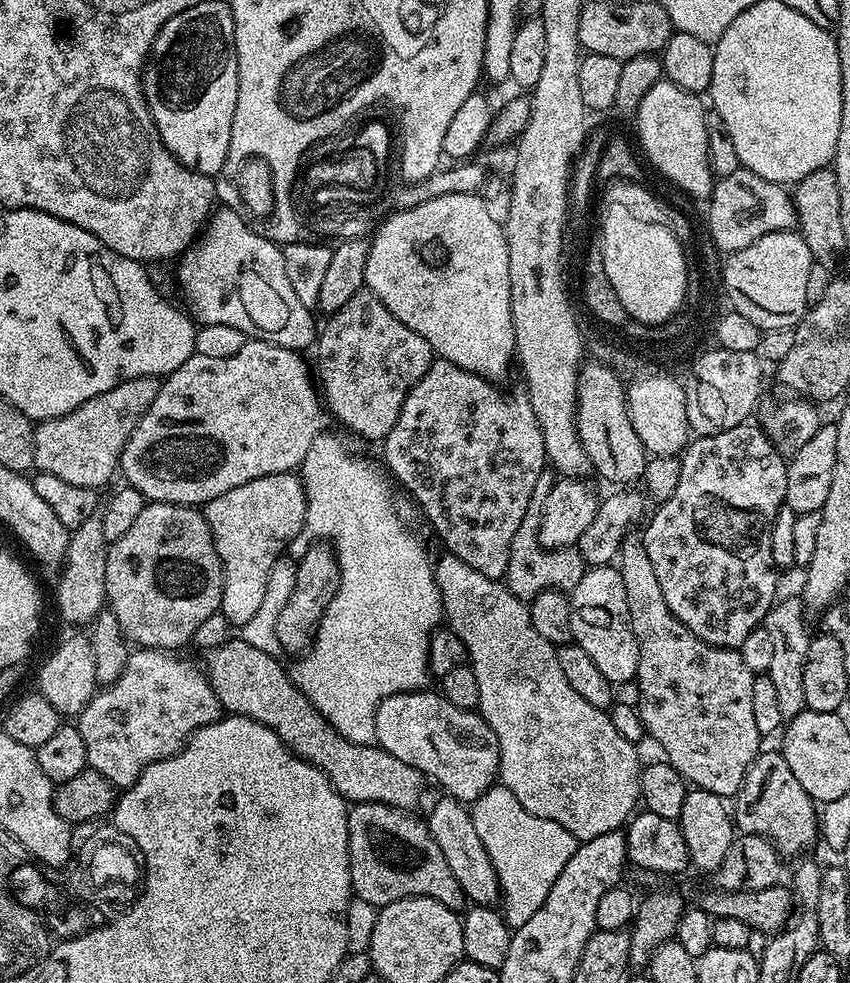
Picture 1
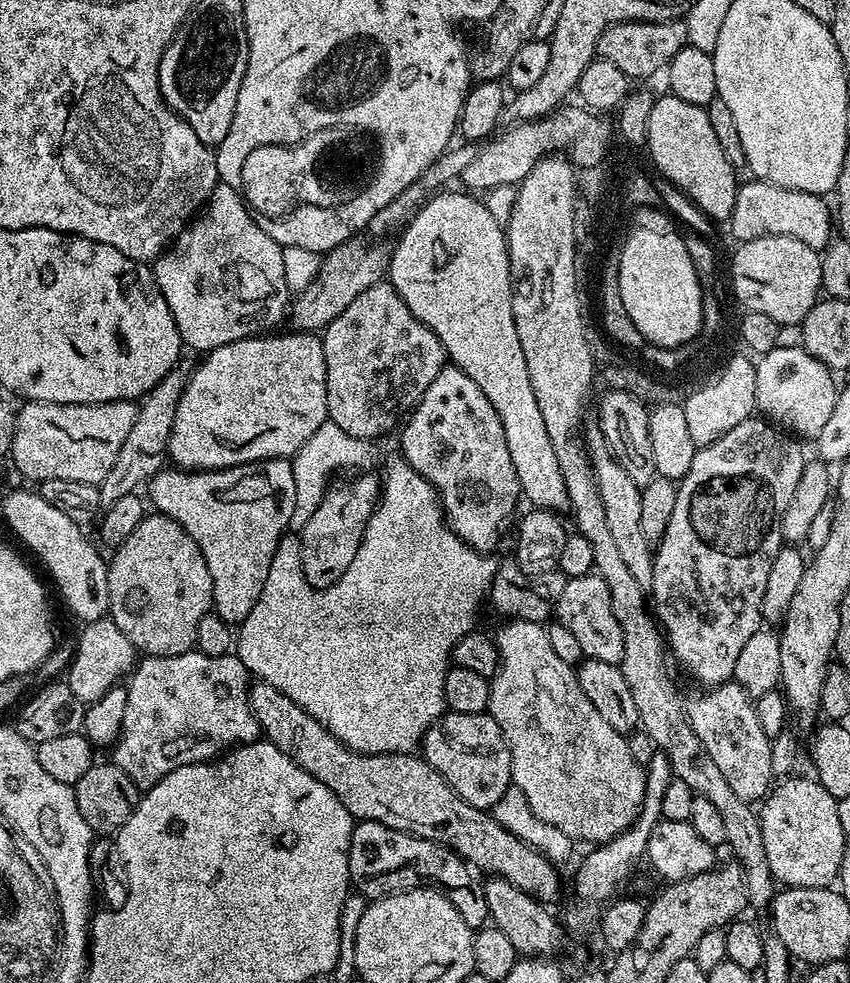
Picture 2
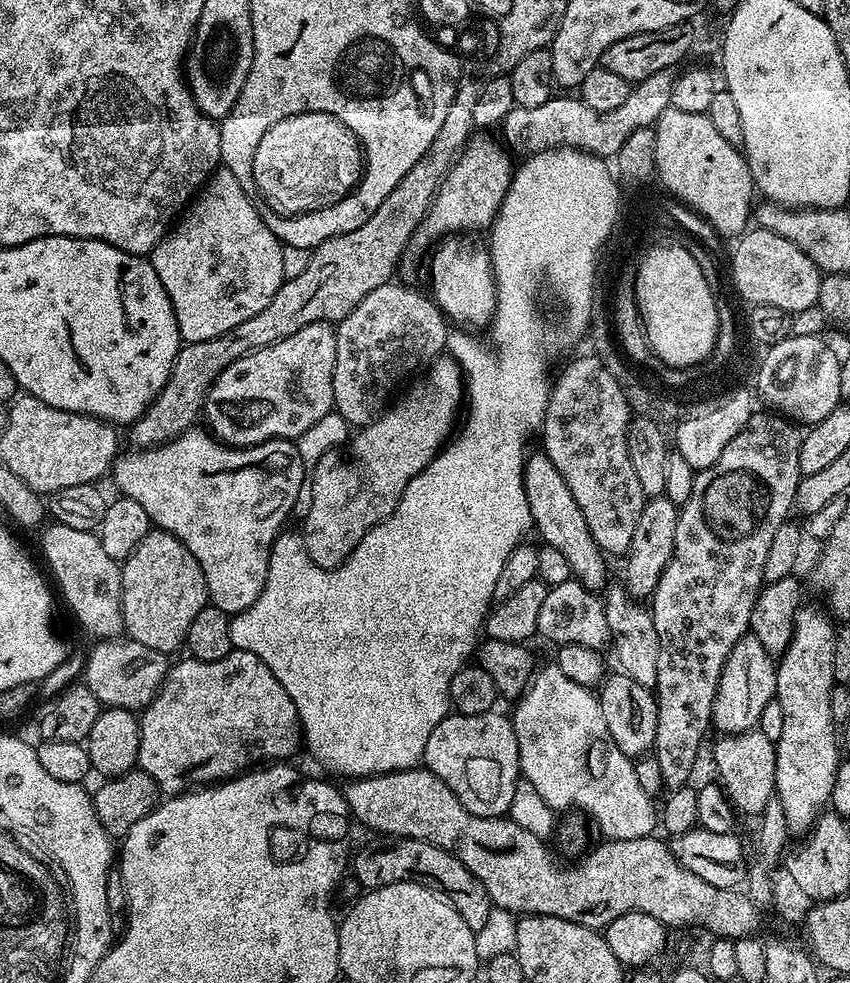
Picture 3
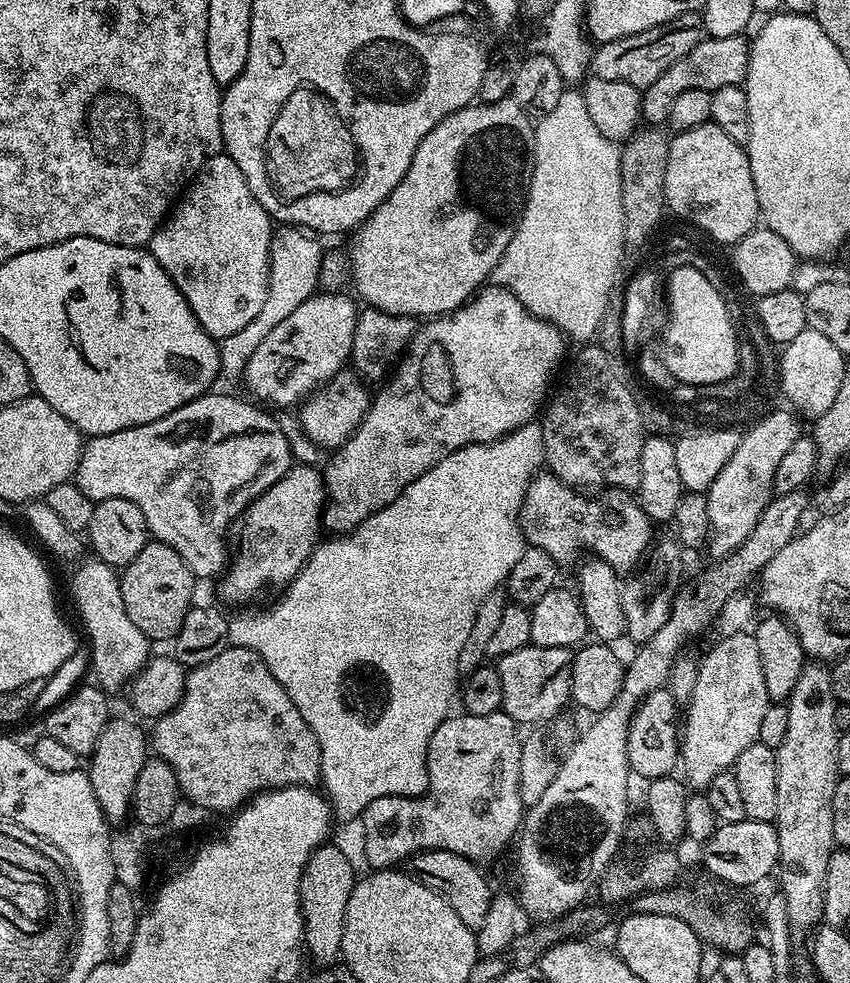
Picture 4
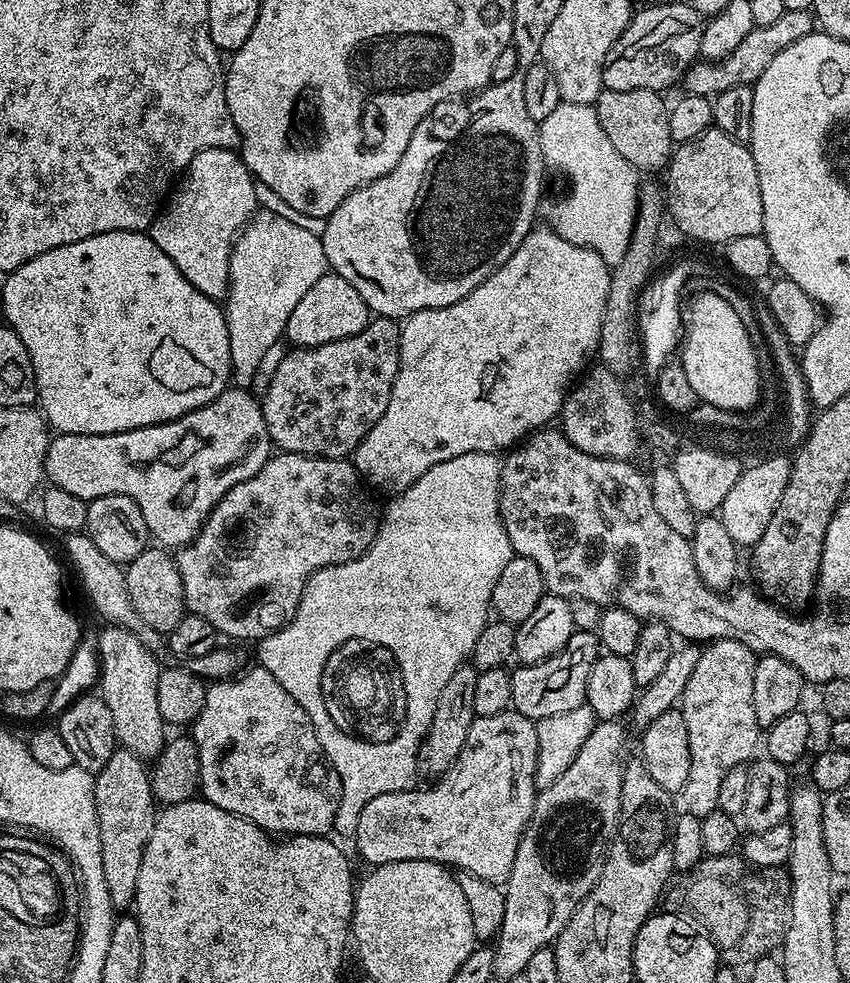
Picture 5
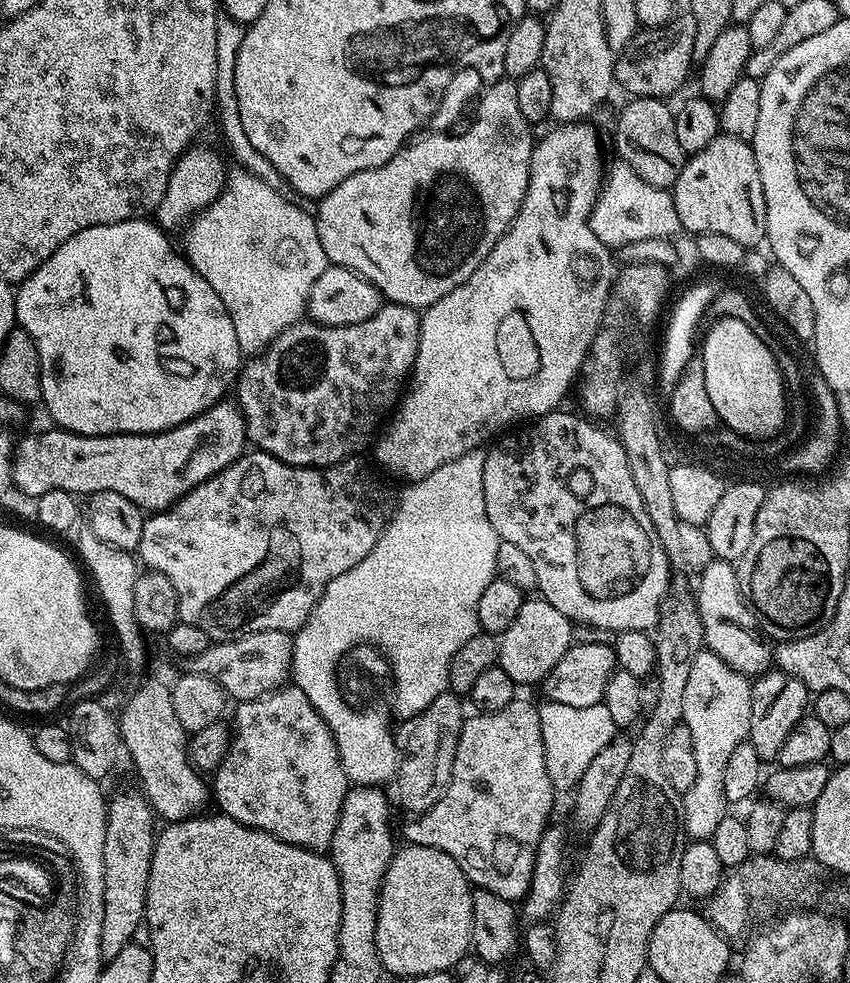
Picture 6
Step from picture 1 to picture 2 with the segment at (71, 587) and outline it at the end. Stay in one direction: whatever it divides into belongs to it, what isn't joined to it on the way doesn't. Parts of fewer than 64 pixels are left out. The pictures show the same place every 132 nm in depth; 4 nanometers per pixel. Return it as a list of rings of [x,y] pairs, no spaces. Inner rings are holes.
[[[177,366],[167,372],[157,384],[149,390],[147,396],[139,401],[134,418],[134,427],[126,442],[122,442],[122,450],[118,450],[118,458],[114,458],[114,466],[110,466],[110,474],[98,485],[100,489],[101,509],[114,506],[118,498],[126,498],[137,491],[136,487],[147,485],[148,481],[161,471],[160,455],[168,451],[168,435],[174,426],[174,414],[178,410],[178,402],[182,398],[184,388],[188,385],[189,373]]]

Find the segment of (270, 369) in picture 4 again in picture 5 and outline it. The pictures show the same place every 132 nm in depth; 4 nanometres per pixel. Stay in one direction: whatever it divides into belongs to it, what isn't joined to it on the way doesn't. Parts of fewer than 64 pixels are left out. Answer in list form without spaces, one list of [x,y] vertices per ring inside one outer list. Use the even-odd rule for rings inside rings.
[[[325,274],[298,301],[294,314],[290,314],[289,321],[286,322],[283,339],[289,340],[292,343],[289,345],[296,348],[322,346],[358,334],[368,325],[369,319],[370,313],[366,302],[362,302],[362,294],[358,294],[358,290],[354,290],[346,278]]]

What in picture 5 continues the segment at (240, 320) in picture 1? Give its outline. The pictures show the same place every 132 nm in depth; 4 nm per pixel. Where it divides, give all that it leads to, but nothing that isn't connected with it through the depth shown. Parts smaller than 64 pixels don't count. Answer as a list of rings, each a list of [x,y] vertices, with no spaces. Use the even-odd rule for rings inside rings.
[[[207,148],[194,154],[194,158],[179,177],[174,191],[167,197],[166,203],[152,222],[150,235],[158,250],[162,250],[162,254],[166,254],[166,258],[170,258],[170,262],[174,262],[178,270],[182,270],[182,278],[186,278],[186,282],[190,282],[194,290],[202,290],[202,294],[214,301],[223,301],[228,295],[232,246],[258,208],[255,186],[252,171],[244,165],[239,151],[230,148]]]

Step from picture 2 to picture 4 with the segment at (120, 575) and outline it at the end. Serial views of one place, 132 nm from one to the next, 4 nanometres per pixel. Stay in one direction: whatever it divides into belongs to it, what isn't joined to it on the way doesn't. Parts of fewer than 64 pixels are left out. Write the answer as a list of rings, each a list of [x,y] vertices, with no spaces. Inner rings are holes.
[[[149,539],[148,544],[142,546],[138,558],[134,558],[134,562],[130,562],[124,567],[119,573],[119,577],[122,606],[126,606],[126,614],[130,614],[130,622],[134,622],[134,626],[138,626],[138,630],[142,630],[142,634],[146,634],[149,641],[171,641],[175,638],[182,626],[182,618],[186,618],[188,611],[194,607],[192,595],[196,592],[196,584],[198,585],[197,577],[193,576],[190,566],[186,566],[186,562],[182,562],[182,554],[178,554],[178,550],[166,546],[161,540]]]

